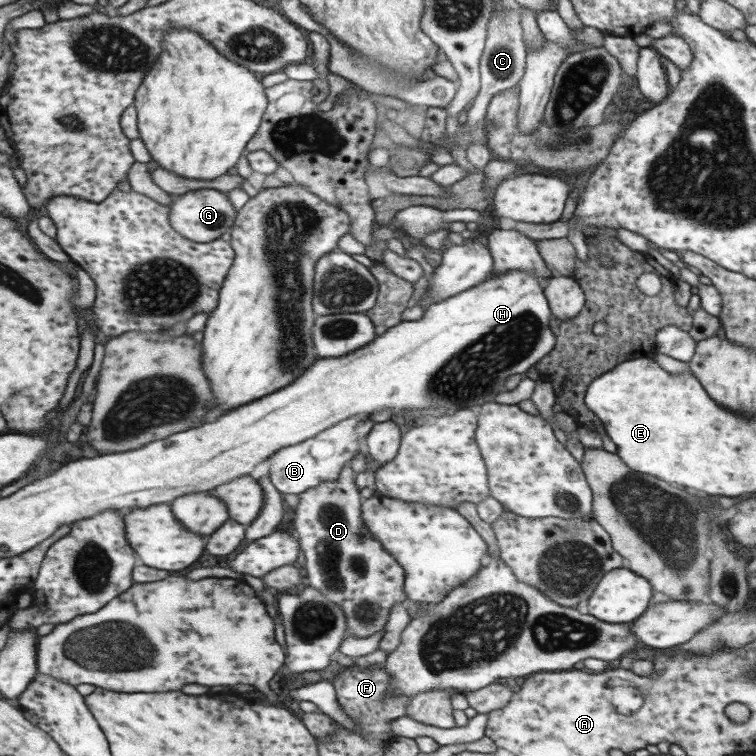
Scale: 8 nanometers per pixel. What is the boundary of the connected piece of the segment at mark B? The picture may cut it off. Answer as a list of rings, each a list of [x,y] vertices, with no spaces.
[[[356,414],[316,434],[313,438],[276,452],[267,462],[273,484],[284,494],[303,494],[317,483],[334,481],[339,471],[358,451],[357,438],[366,436],[373,426],[367,414]]]

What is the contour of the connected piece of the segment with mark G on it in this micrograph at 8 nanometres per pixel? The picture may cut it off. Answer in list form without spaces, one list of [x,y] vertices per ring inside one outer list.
[[[217,189],[191,190],[183,194],[171,205],[171,224],[185,238],[195,242],[206,243],[220,239],[225,232],[235,226],[238,211],[230,201],[228,193]]]

